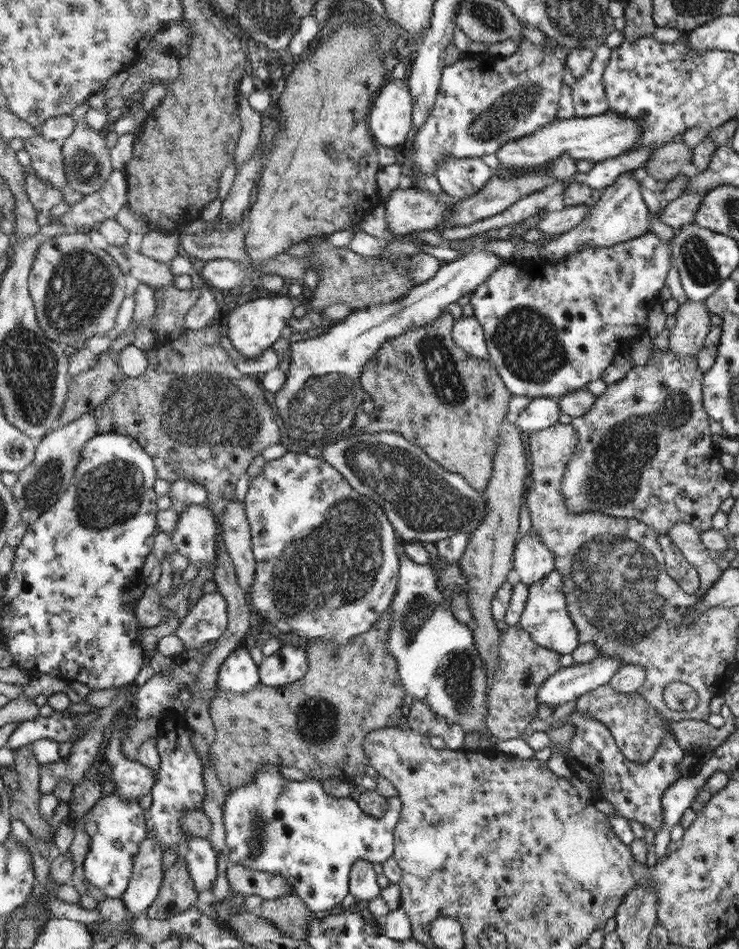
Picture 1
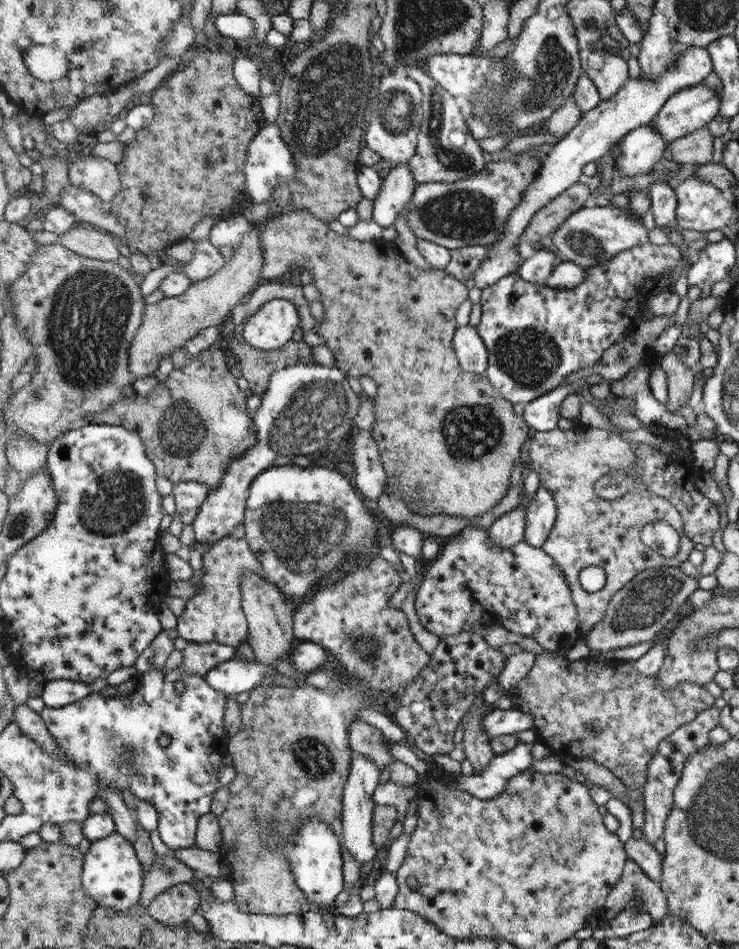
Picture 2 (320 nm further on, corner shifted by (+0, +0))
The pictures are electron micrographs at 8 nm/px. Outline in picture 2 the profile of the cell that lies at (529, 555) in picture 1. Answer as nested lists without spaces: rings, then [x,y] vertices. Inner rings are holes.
[[[540,486],[533,500],[527,503],[524,541],[536,548],[541,548],[546,543],[547,536],[558,518],[555,496]]]

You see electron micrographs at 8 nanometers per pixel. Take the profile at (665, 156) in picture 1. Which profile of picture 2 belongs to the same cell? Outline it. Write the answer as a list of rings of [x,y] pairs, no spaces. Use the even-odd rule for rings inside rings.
[[[708,127],[695,130],[692,134],[673,140],[668,147],[676,165],[706,164],[711,162],[713,153],[713,136]]]

